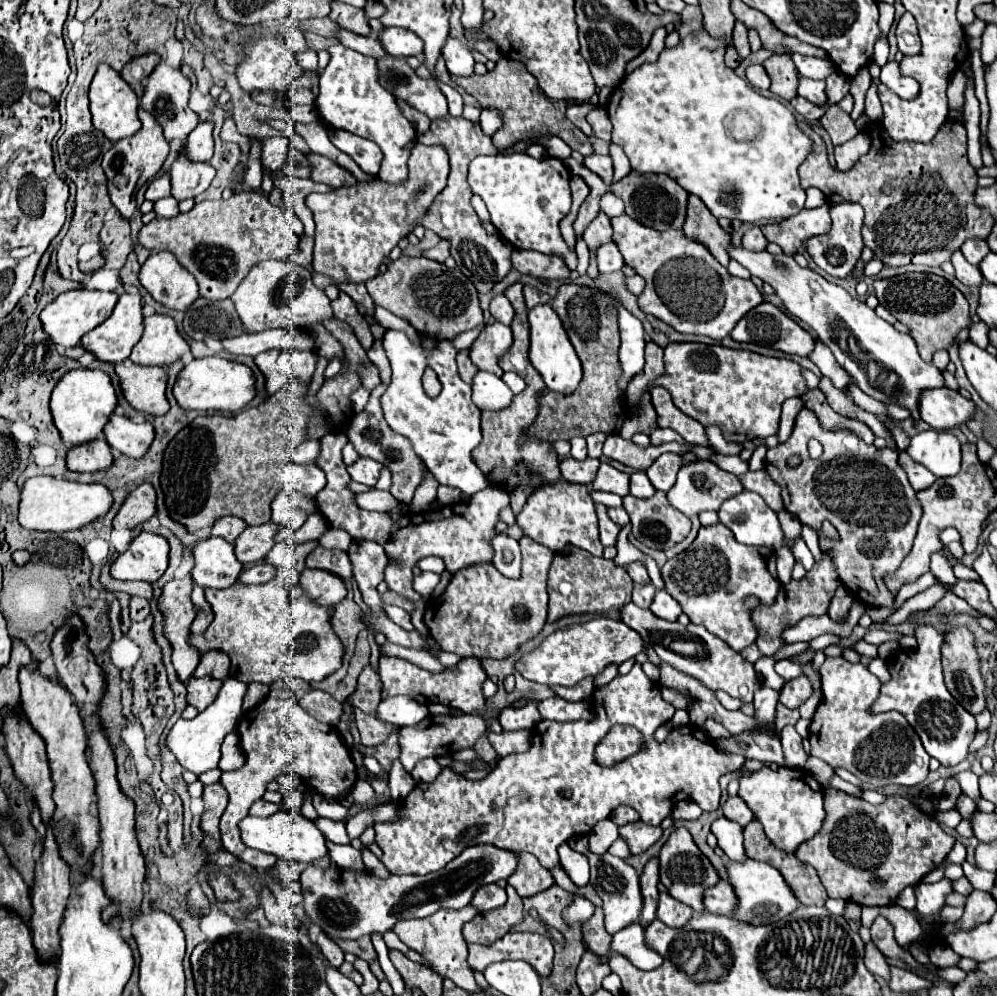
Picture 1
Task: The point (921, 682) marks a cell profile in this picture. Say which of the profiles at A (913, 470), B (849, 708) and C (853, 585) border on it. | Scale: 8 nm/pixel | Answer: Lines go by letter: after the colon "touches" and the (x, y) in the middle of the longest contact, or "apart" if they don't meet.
A: apart
B: touches (905, 719)
C: apart

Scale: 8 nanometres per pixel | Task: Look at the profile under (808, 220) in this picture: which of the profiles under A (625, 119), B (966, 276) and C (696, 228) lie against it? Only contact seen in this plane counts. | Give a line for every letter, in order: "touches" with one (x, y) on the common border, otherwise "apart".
A: touches (793, 215)
B: apart
C: apart

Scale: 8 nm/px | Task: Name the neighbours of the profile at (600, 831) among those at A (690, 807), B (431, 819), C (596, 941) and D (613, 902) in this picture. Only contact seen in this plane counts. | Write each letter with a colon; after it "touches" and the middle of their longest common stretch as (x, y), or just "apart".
A: apart
B: touches (596, 823)
C: apart
D: touches (598, 853)

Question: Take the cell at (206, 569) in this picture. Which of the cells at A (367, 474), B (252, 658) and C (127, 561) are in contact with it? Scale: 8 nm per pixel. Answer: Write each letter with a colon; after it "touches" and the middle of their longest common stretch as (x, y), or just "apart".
A: apart
B: touches (221, 588)
C: apart

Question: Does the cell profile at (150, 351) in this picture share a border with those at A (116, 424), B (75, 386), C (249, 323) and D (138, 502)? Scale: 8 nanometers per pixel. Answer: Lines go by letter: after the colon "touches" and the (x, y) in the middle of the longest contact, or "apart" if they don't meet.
A: apart
B: apart
C: apart
D: apart

